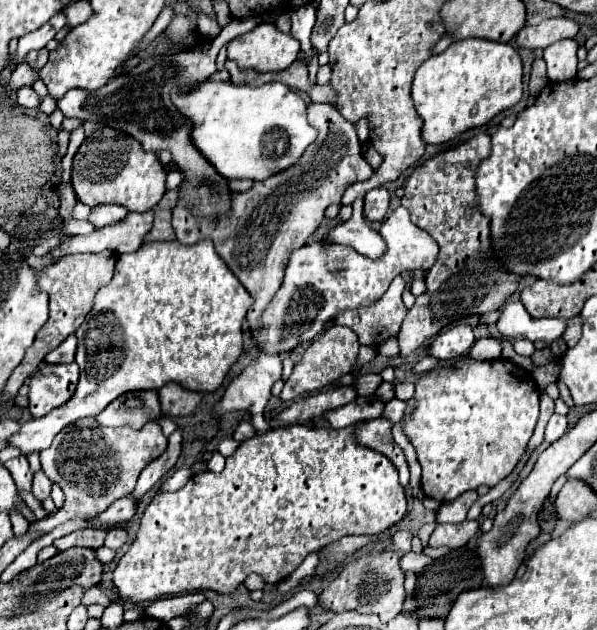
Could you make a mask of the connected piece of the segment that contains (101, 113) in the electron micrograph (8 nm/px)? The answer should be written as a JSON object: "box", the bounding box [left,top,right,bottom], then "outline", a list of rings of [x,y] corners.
{"box":[58,45,232,215],"outline":[[[212,45],[212,49],[206,53],[182,51],[174,55],[148,57],[132,67],[128,73],[108,81],[102,89],[94,93],[84,89],[72,89],[70,93],[66,93],[66,97],[62,97],[62,101],[58,101],[58,109],[64,113],[64,117],[78,117],[82,121],[102,123],[130,133],[142,143],[146,151],[172,151],[174,163],[184,175],[184,183],[178,189],[180,201],[186,205],[190,203],[198,215],[226,215],[232,201],[228,181],[222,179],[220,173],[194,149],[190,141],[190,125],[182,119],[182,115],[174,109],[170,101],[172,87],[188,91],[196,83],[208,79],[216,71],[216,55],[216,45]]]}

